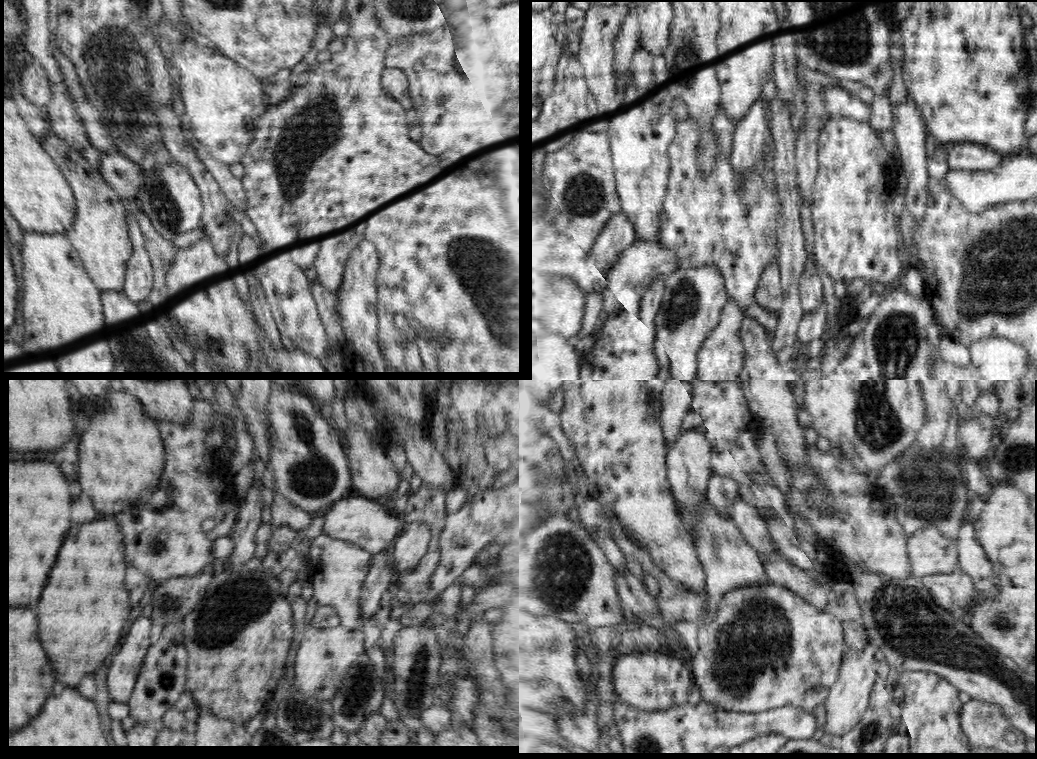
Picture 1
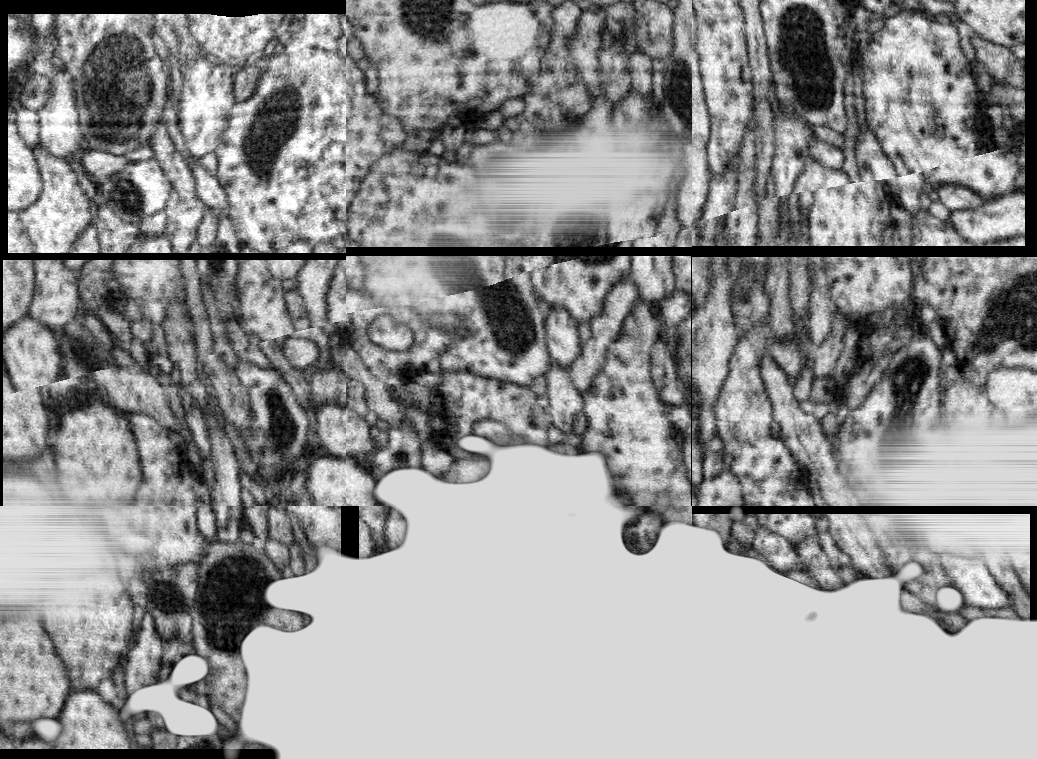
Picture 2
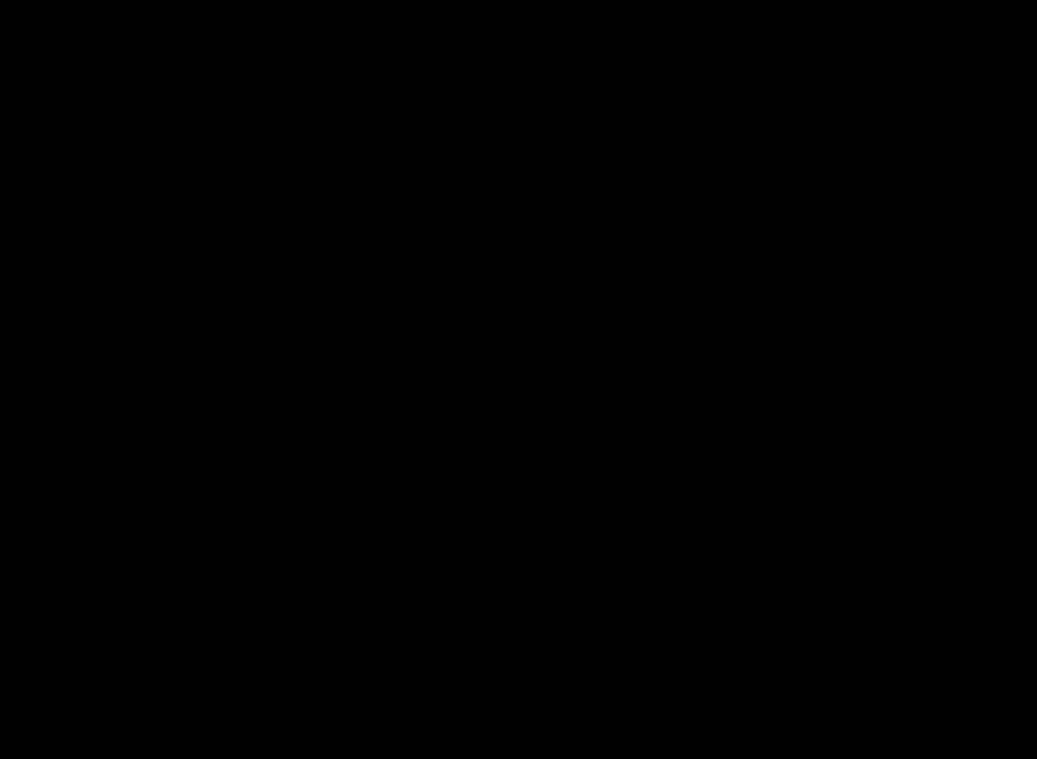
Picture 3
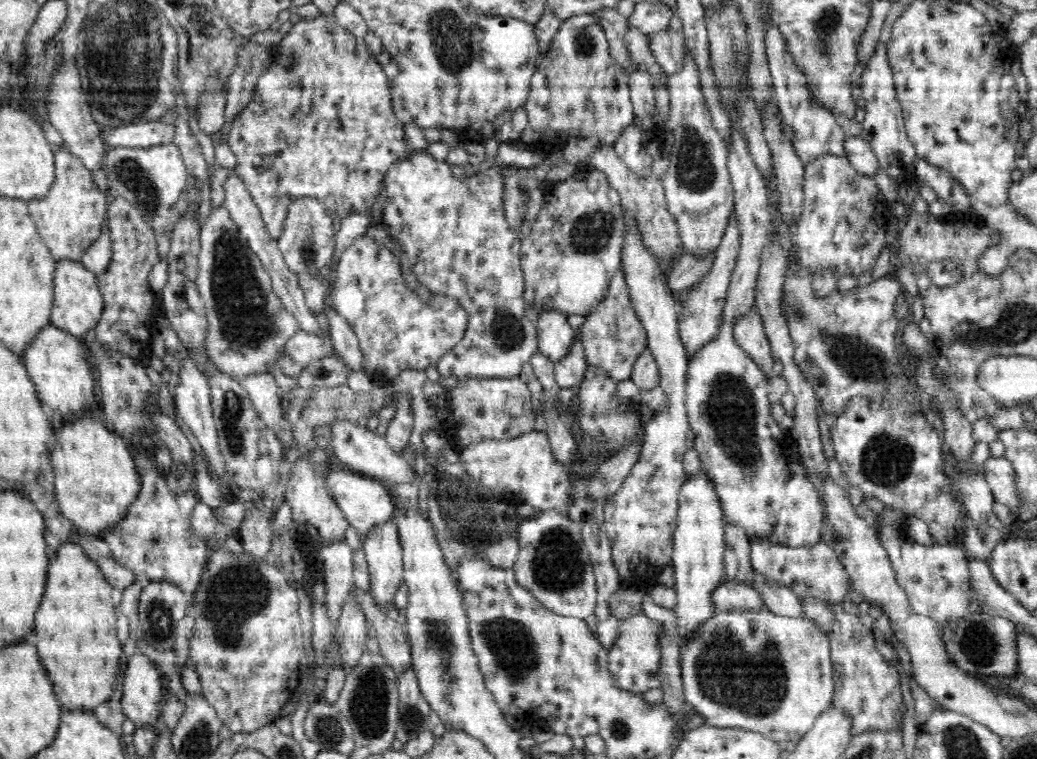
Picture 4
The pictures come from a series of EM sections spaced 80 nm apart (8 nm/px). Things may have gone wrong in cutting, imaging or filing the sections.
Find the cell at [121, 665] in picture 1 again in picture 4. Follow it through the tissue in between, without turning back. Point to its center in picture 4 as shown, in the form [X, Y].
[142, 690]

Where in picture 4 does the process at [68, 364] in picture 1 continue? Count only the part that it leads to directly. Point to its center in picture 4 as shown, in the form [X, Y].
[56, 362]

